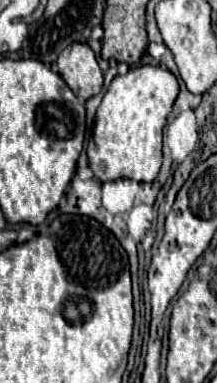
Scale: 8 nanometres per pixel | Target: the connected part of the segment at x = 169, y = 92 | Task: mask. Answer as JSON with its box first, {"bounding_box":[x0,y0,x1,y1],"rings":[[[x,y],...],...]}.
{"bounding_box":[88,66,178,182],"rings":[[[136,66],[130,68],[128,74],[116,76],[106,90],[98,112],[94,120],[94,144],[88,144],[88,164],[94,172],[94,178],[100,182],[118,180],[118,178],[130,178],[138,182],[154,182],[158,176],[158,170],[162,166],[162,128],[166,124],[168,114],[172,112],[174,100],[178,96],[178,80],[170,70],[164,70],[160,66]]]}

